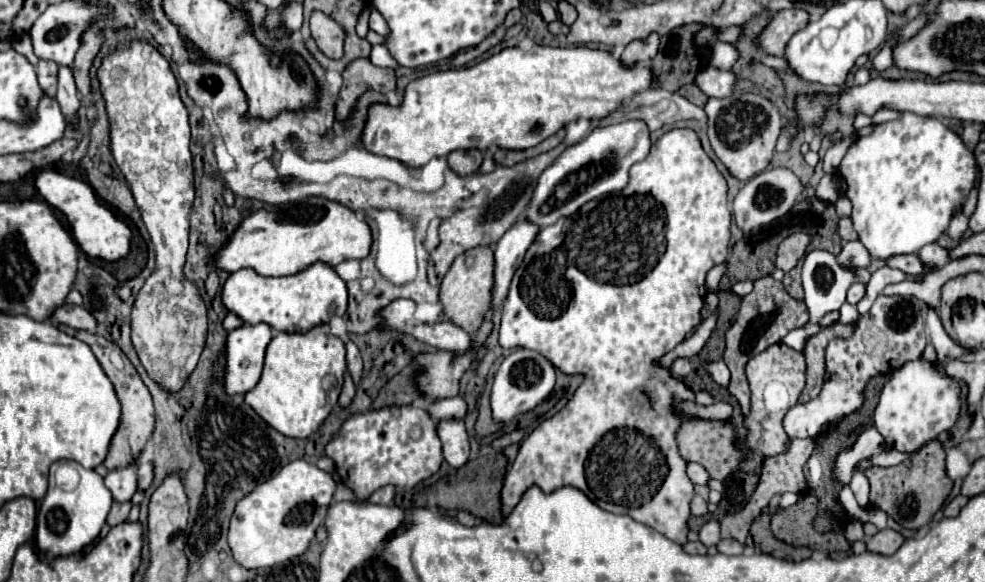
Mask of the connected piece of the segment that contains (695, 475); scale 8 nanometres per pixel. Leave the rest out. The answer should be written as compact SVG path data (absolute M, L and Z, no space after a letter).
M691 462L691 464L687 466L687 474L689 474L689 478L691 478L691 482L693 482L693 484L707 486L707 484L709 484L709 480L711 480L709 472L707 472L701 464L697 464L697 462Z

